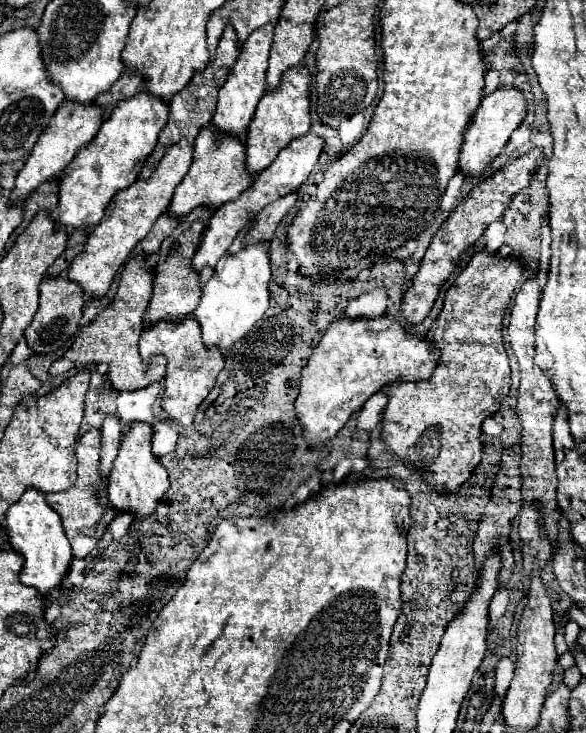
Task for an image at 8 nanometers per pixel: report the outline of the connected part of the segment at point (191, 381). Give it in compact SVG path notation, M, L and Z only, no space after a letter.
M184 316L176 320L158 320L152 326L144 326L140 334L140 354L144 360L150 360L156 354L164 354L168 358L168 368L164 376L164 396L162 396L162 408L168 412L170 420L190 426L194 422L194 414L202 400L208 396L208 392L216 384L216 376L224 368L224 356L220 348L204 346L200 324L194 316Z

